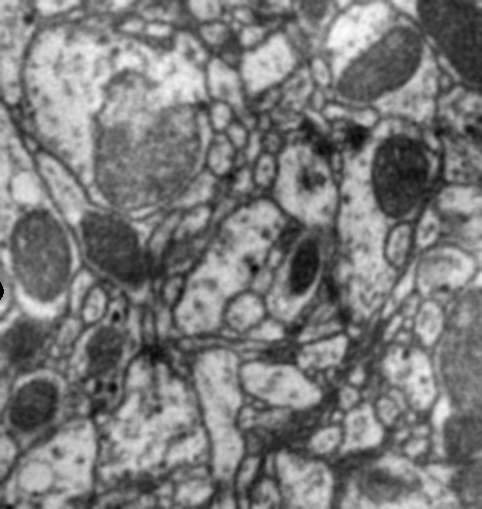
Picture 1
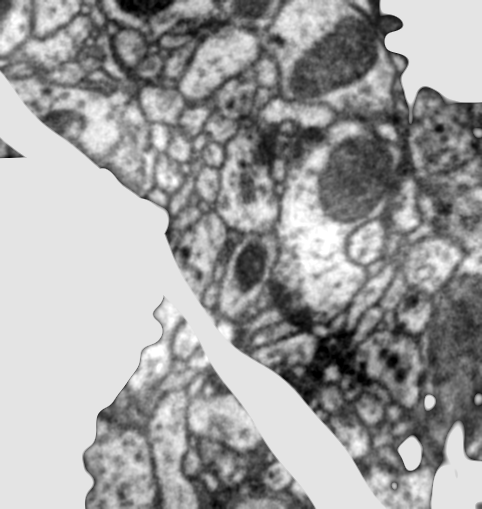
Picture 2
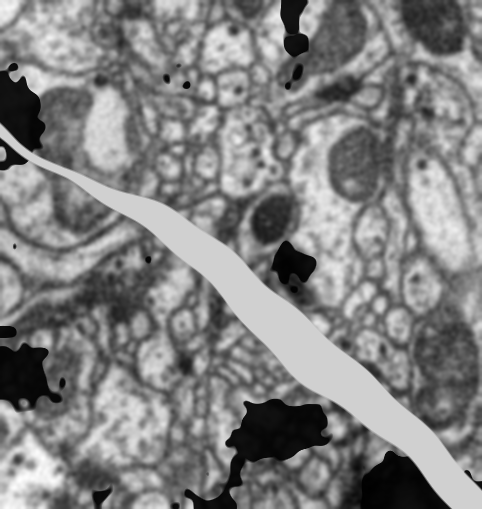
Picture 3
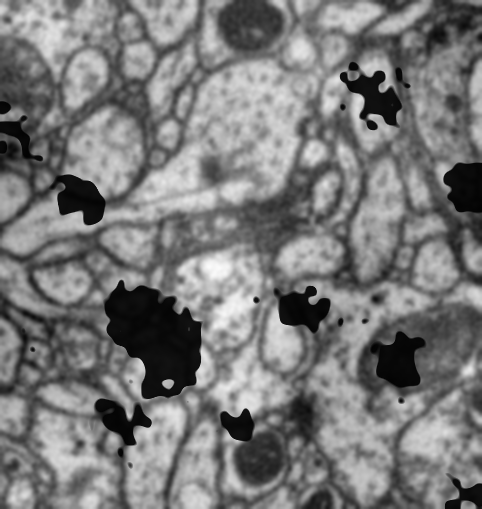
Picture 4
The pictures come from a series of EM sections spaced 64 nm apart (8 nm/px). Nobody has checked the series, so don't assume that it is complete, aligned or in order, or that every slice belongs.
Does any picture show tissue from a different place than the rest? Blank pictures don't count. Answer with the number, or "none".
4

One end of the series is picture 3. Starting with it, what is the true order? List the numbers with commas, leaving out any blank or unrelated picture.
3, 2, 1

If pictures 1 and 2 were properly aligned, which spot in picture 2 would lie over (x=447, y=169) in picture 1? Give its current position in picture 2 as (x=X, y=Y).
(x=418, y=159)

